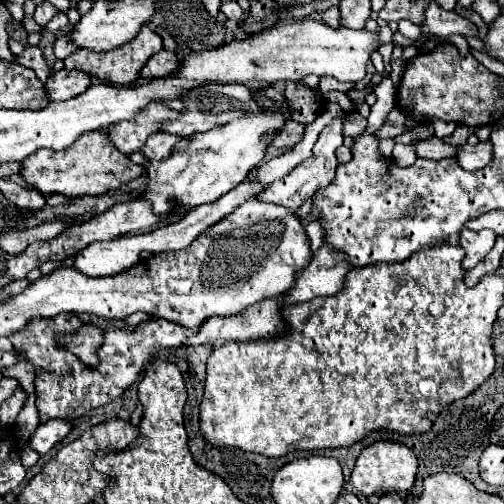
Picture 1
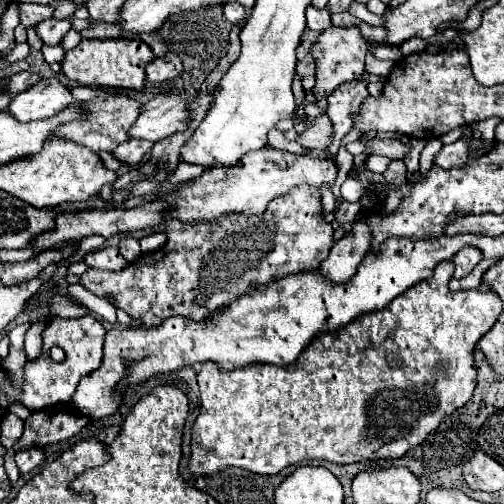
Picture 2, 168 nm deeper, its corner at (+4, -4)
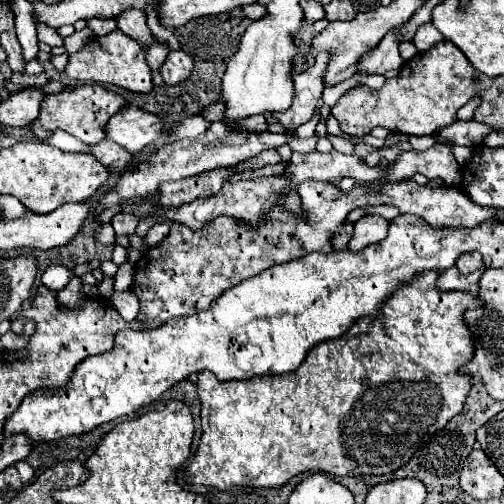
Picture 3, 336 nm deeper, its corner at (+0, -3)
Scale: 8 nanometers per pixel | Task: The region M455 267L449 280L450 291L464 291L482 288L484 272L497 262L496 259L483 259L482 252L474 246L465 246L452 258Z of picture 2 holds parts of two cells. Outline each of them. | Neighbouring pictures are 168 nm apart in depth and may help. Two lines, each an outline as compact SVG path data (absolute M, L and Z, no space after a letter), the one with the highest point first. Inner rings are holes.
M465 246L462 250L458 251L452 258L455 270L453 278L461 279L468 277L468 274L480 263L483 259L482 252L474 246Z
M482 259L480 263L468 274L468 277L461 279L453 278L449 280L448 288L450 291L464 291L470 289L482 288L484 272L490 268L490 266L496 263L496 259Z

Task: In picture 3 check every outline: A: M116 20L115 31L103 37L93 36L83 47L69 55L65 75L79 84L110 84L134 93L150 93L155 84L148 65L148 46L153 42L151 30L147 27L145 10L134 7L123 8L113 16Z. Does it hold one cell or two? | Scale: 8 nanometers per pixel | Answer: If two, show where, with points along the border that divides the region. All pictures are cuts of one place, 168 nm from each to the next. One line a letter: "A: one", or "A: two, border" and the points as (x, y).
A: two, border (118, 29), (137, 40), (146, 48)

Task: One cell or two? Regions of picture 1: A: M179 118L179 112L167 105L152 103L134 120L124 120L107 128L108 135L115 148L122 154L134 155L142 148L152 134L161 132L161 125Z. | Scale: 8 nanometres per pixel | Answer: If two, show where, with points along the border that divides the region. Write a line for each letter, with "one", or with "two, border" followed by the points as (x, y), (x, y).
A: one

